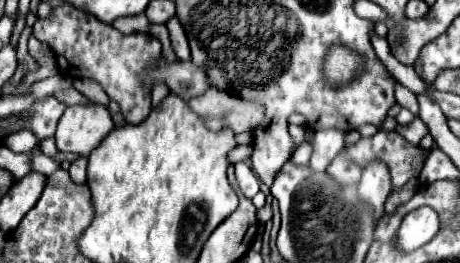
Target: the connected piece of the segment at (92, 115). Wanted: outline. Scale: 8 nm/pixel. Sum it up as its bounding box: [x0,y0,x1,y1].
[56,105,114,157]

